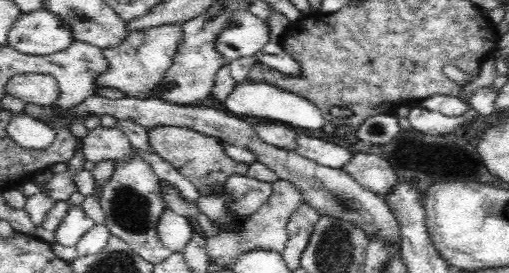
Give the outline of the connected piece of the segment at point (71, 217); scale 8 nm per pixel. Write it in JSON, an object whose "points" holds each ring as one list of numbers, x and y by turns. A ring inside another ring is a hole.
{"points":[[70,204,65,218,55,231,56,242,63,246,76,246,79,239,95,225,95,221,82,207]]}

